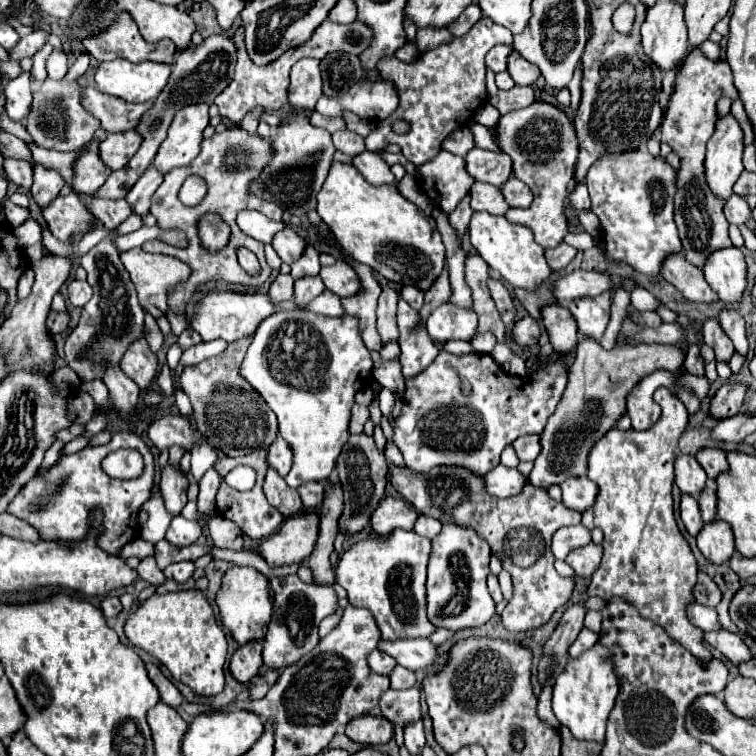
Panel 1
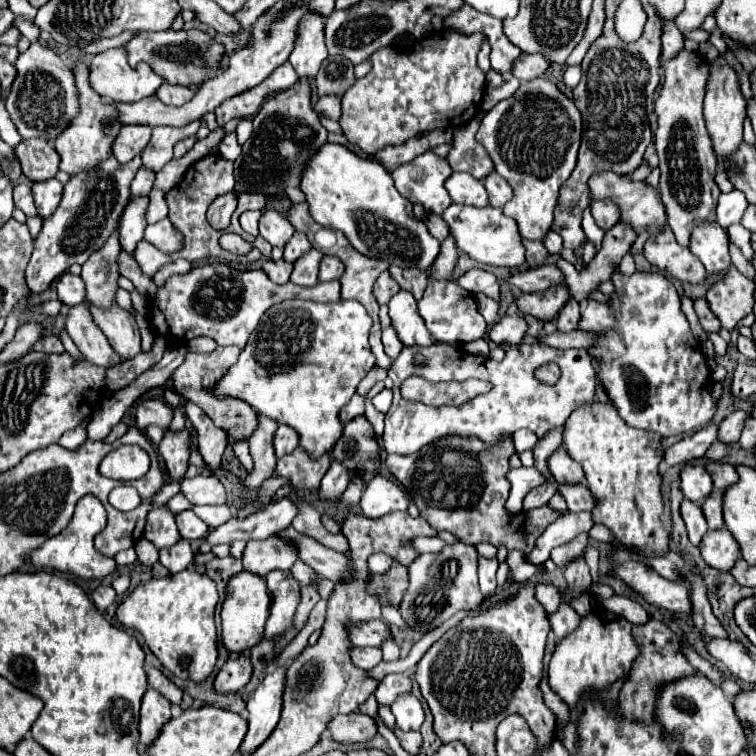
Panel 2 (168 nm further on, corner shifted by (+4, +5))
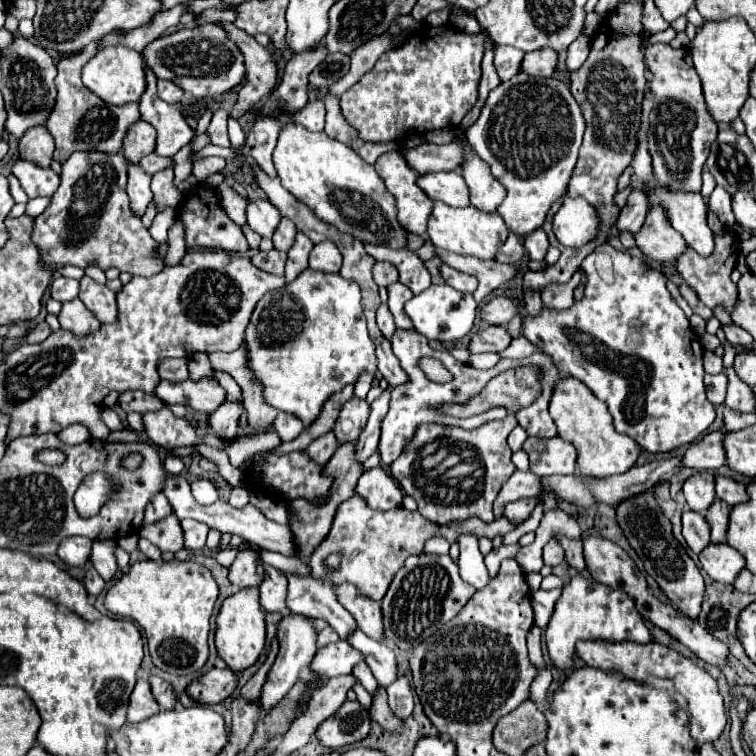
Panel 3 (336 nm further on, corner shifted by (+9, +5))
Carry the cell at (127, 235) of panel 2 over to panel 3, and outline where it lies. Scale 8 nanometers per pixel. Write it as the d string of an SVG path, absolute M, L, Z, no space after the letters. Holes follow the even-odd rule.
M129 163L129 181L127 181L127 195L131 199L131 209L137 215L143 215L147 205L153 199L153 193L149 189L151 177L141 169L141 165Z

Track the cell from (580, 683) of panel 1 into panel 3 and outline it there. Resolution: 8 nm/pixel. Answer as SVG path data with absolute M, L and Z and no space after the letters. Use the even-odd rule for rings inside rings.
M575 575L569 585L563 587L563 593L555 605L553 617L545 629L547 649L551 661L557 669L571 669L575 643L579 639L603 639L603 641L651 641L651 633L645 627L639 611L631 597L623 591L613 591L607 585L589 581L583 575Z

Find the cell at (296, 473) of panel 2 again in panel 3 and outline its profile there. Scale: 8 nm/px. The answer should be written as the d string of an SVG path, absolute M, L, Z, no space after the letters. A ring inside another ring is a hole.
M329 431L327 435L323 435L323 437L315 439L315 441L313 441L305 451L309 453L309 457L311 457L311 459L315 459L317 463L325 465L325 463L331 459L331 455L335 453L337 445L339 445L339 441L337 441L335 433L333 433L333 431Z

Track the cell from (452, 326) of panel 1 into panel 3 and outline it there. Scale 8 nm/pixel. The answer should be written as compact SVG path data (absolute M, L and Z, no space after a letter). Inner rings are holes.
M431 285L423 293L415 295L411 301L405 303L405 311L413 321L413 327L427 339L437 339L443 343L453 343L465 337L475 323L477 317L477 303L471 293L461 293L449 285Z

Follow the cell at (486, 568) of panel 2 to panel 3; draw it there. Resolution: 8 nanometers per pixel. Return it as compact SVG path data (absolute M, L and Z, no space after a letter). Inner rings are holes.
M461 533L457 537L459 545L459 573L463 581L469 581L475 589L483 589L489 583L489 573L483 563L483 555L477 547L477 537L471 533Z

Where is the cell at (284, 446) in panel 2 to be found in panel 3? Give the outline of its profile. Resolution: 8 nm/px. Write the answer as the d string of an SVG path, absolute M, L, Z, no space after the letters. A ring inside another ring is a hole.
M279 413L277 419L275 419L275 427L277 427L277 435L283 441L291 441L291 439L295 439L303 431L301 419L293 417L291 413Z

